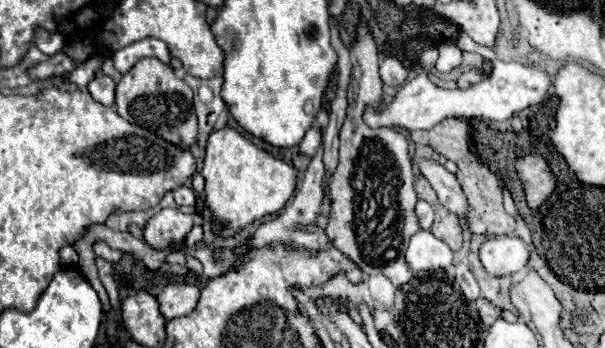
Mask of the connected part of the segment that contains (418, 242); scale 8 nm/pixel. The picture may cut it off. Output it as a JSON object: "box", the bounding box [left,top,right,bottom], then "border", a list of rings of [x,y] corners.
{"box":[406,230,452,276],"border":[[[426,230],[414,234],[406,248],[406,264],[410,266],[413,276],[420,272],[446,270],[452,264],[452,258],[452,250]]]}

